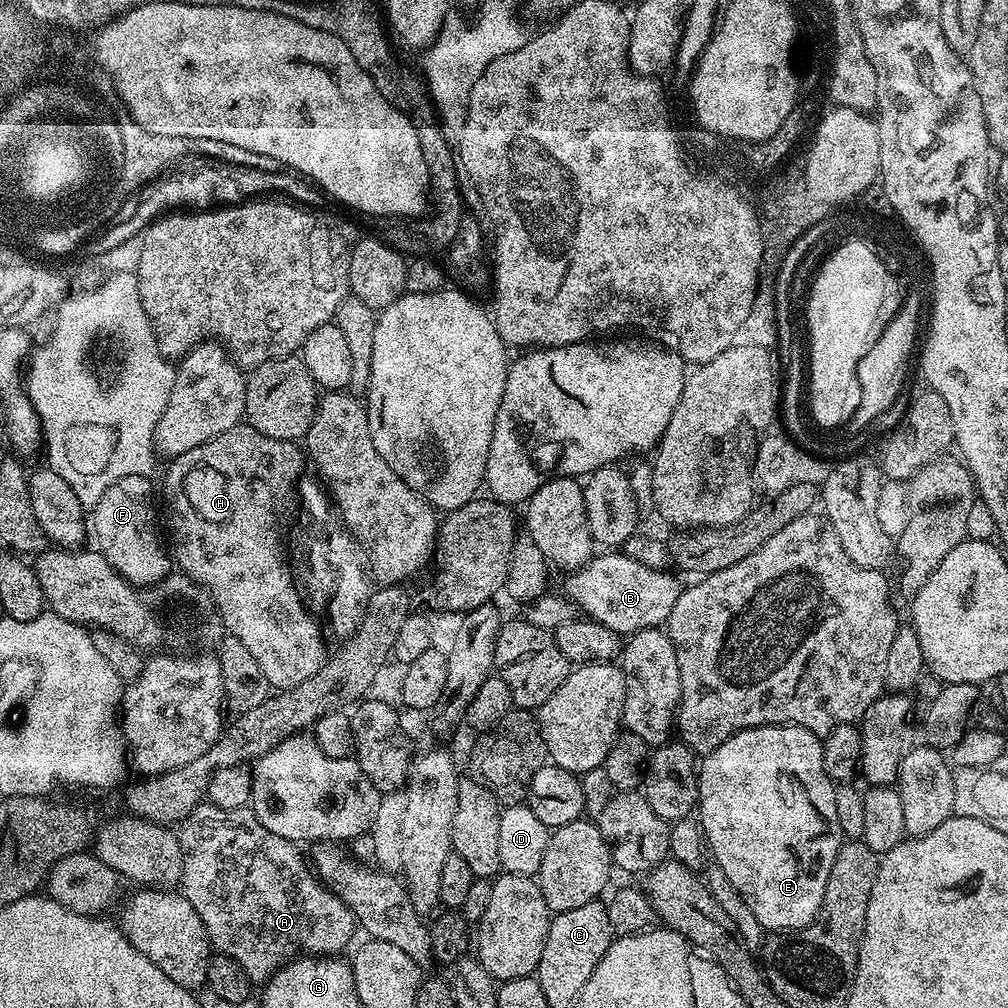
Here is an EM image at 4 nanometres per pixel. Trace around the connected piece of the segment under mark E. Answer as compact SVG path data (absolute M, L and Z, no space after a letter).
M760 724L757 728L743 728L736 732L722 746L707 753L699 761L696 794L698 797L698 816L704 827L704 836L708 839L708 848L712 851L715 867L722 870L722 874L742 894L742 902L750 906L750 914L758 918L760 925L769 933L794 932L816 921L816 915L822 907L822 898L826 894L826 878L830 878L830 870L834 866L834 858L838 854L842 843L840 836L840 808L836 805L837 785L826 774L826 766L822 762L824 749L821 737L815 732L800 728L796 724Z

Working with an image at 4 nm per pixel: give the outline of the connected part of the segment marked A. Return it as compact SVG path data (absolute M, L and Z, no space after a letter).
M201 802L186 819L180 821L178 835L182 852L182 874L178 885L179 893L186 898L186 902L190 902L190 906L194 906L194 914L198 914L198 918L202 918L202 926L208 935L209 945L219 955L234 958L234 962L238 962L238 966L242 966L242 970L246 970L246 974L253 985L263 985L276 971L286 964L291 964L301 953L306 956L340 954L343 953L343 948L351 942L352 931L357 931L358 928L356 917L353 916L352 911L330 889L321 884L320 877L310 867L305 853L303 856L296 849L299 847L293 841L274 834L274 830L266 830L266 826L262 826L262 822L258 822L258 818L253 814L251 807L219 808L217 804Z

